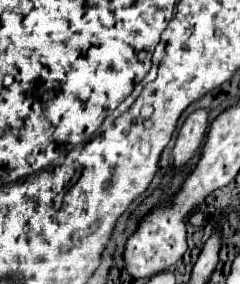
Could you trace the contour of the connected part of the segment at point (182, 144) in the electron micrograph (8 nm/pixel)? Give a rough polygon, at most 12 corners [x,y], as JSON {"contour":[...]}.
{"contour":[[194,110],[182,124],[174,164],[186,166],[208,130],[208,112]]}

